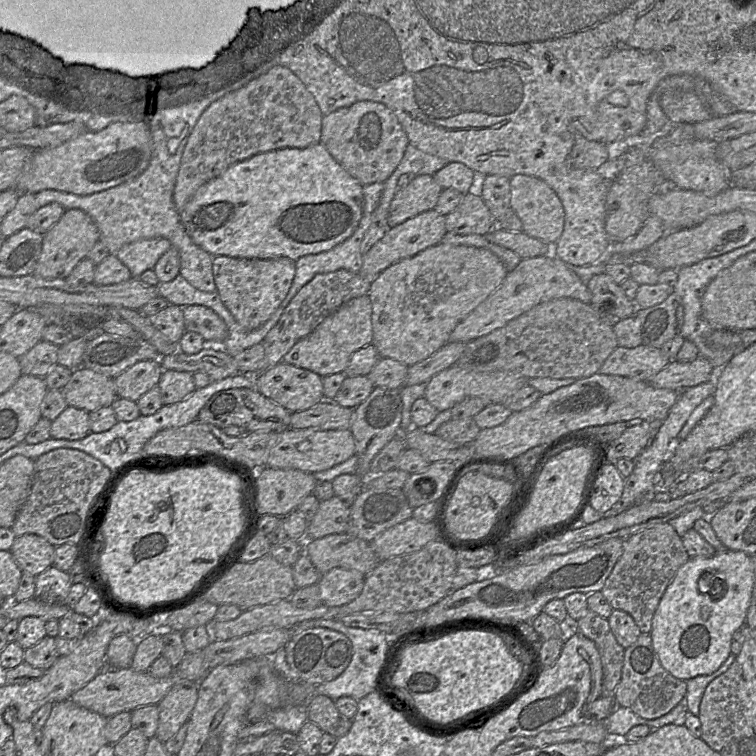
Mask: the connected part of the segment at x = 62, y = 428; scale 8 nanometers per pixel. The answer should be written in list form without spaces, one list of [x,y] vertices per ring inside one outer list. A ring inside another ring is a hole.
[[[72,406],[52,421],[50,435],[57,440],[81,440],[90,432],[90,413]]]

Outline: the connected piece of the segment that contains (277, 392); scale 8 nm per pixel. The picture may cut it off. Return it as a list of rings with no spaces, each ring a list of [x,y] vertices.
[[[278,362],[255,376],[255,388],[291,413],[324,400],[323,377],[305,368]]]

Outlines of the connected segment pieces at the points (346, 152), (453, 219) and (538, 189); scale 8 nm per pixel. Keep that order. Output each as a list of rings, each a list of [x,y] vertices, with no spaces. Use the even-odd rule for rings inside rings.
[[[359,101],[323,116],[320,143],[360,184],[384,183],[399,165],[409,144],[397,116],[387,106]]]
[[[473,193],[464,194],[460,204],[445,218],[447,232],[455,234],[487,235],[496,227],[482,197]]]
[[[518,174],[518,175],[514,175],[510,177],[509,183],[510,183],[510,209],[514,211],[517,214],[517,216],[520,218],[522,222],[522,226],[523,226],[522,231],[530,237],[536,238],[538,240],[541,240],[551,245],[551,250],[552,250],[552,245],[554,245],[559,240],[559,238],[561,237],[563,233],[563,229],[564,229],[565,212],[564,212],[564,208],[562,206],[560,199],[558,198],[556,193],[547,185],[547,183],[541,180],[540,178]]]

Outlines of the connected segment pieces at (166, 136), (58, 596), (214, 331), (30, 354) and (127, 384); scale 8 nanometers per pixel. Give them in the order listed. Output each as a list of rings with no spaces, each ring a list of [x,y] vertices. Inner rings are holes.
[[[219,91],[200,101],[164,109],[153,115],[124,114],[129,117],[127,122],[143,122],[149,127],[152,155],[147,168],[128,182],[90,195],[42,190],[35,193],[37,207],[58,203],[66,210],[83,210],[96,223],[100,233],[99,240],[107,246],[111,254],[116,254],[123,245],[141,239],[166,238],[180,252],[180,275],[201,291],[215,291],[212,266],[214,256],[199,247],[186,232],[175,206],[173,193],[183,150],[193,128],[203,112],[225,95],[226,91]]]
[[[54,565],[35,577],[34,598],[49,604],[65,604],[72,586],[70,575]]]
[[[188,305],[183,308],[186,331],[196,332],[208,342],[223,342],[228,336],[224,320],[211,308]]]
[[[44,340],[35,344],[28,352],[18,357],[22,374],[45,377],[57,364],[58,349],[56,344]]]
[[[142,360],[114,378],[119,398],[137,402],[146,392],[158,386],[163,372],[159,360]]]

